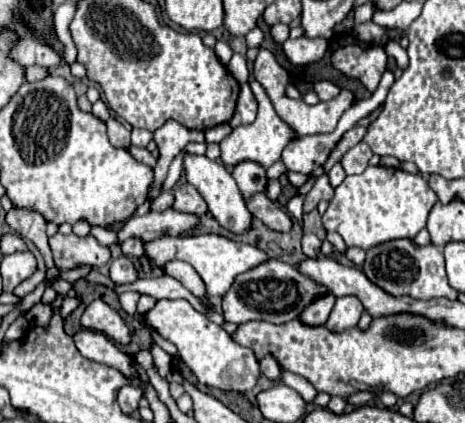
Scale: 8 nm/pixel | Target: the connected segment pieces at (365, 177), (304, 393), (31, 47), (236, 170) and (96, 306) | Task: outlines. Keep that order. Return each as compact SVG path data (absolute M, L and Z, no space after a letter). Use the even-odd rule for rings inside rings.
M375 165L367 167L361 175L345 177L335 189L329 209L323 213L323 227L339 233L347 247L369 249L391 239L413 239L425 227L427 215L435 203L437 195L421 175Z
M283 371L283 383L287 385L287 387L291 387L291 389L295 389L307 403L309 401L313 401L315 399L315 395L317 395L317 391L315 391L315 387L307 381L307 379L303 379L303 377L297 377L297 375L293 375L293 373L287 373L287 371Z
M21 33L21 40L15 49L11 51L11 57L21 63L23 67L31 67L31 65L39 65L45 69L57 67L61 63L61 57L43 41L37 41L30 34Z
M241 161L233 167L233 179L239 185L239 191L245 199L251 199L255 193L263 193L267 187L265 167L257 165L255 161Z
M93 301L85 313L81 315L81 325L85 329L93 329L99 333L105 333L111 339L117 339L119 343L129 343L131 333L125 325L125 321L119 317L117 311L113 311L107 303L103 301Z

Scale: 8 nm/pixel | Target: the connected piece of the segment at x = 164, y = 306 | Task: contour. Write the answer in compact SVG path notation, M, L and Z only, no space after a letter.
M159 299L153 309L143 313L143 323L177 347L181 361L191 369L199 383L239 393L255 387L259 377L259 363L253 351L237 345L229 333L211 323L205 315L197 313L185 299Z

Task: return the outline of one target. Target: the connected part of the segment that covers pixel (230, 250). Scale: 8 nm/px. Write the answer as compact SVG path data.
M215 233L179 235L179 237L165 235L165 237L159 237L159 239L153 239L153 241L145 243L145 253L157 267L161 267L163 263L167 263L171 259L187 261L199 273L199 277L203 279L207 295L219 295L219 297L227 293L229 285L233 283L233 277L237 277L239 273L243 273L247 269L253 269L255 265L267 261L267 255L261 249L245 245L245 243L229 241L229 239L225 239L221 235L215 235Z

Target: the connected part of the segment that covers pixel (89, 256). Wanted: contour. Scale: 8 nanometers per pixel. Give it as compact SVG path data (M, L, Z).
M55 233L49 237L49 245L53 251L53 259L57 267L73 269L75 265L91 265L91 267L101 267L109 261L109 249L101 247L91 235L89 237L77 237L75 233L71 235L61 235Z

